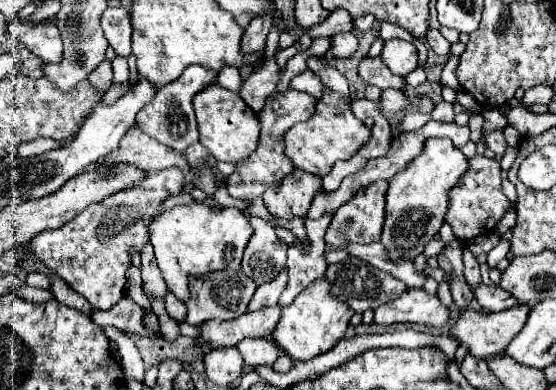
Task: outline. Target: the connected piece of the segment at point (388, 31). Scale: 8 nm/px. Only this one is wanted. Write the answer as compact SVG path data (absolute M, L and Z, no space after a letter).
M389 22L382 23L380 36L383 38L383 40L392 39L394 36L398 36L398 38L404 38L404 40L408 40L408 42L412 42L412 40L414 40L414 36L410 36L406 30L402 30L400 26L394 26L394 24Z

